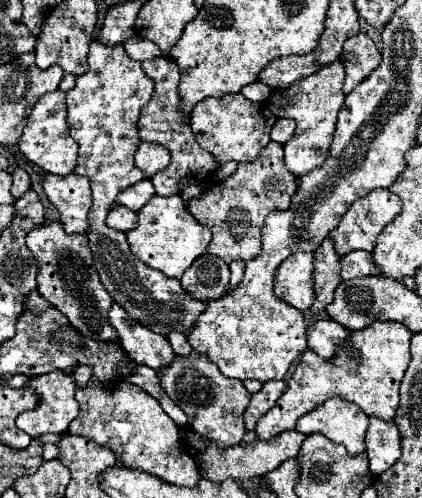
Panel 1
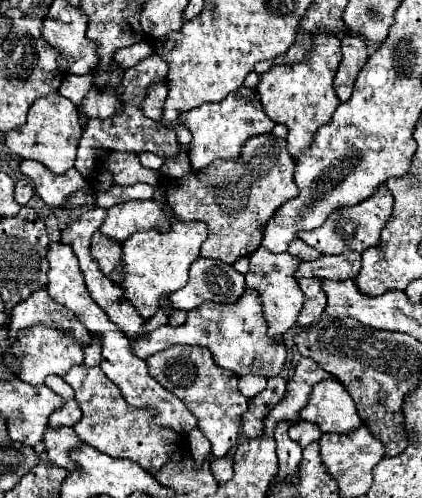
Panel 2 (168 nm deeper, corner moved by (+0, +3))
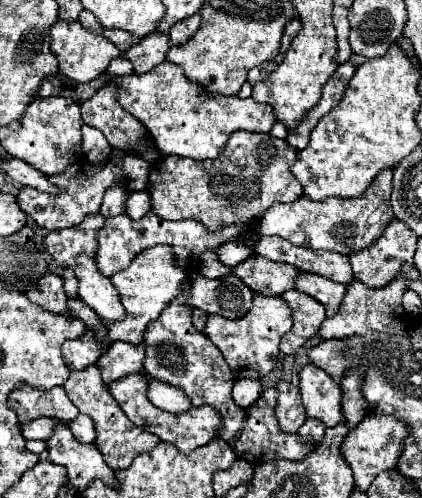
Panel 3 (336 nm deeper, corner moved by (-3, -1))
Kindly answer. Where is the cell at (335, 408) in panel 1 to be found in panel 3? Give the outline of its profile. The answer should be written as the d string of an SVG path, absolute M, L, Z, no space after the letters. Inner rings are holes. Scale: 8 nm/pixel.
M310 363L300 371L300 395L308 417L324 421L326 427L344 421L342 391L324 369Z

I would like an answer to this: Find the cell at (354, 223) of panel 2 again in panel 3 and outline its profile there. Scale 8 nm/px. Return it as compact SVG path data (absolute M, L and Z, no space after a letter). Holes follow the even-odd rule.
M392 169L382 171L382 175L376 175L376 179L368 185L368 191L364 191L364 195L354 199L328 197L324 201L310 201L308 197L300 197L290 203L276 203L264 213L264 217L260 217L258 233L278 235L300 247L328 249L350 255L352 251L360 251L372 245L386 229L388 219L394 217L390 209L390 193L392 193Z

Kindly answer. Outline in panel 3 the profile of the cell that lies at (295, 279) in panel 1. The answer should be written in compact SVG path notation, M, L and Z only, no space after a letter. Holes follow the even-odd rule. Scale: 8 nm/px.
M254 295L254 305L250 313L242 319L230 321L218 315L208 315L208 323L204 327L204 335L212 339L212 343L222 351L226 363L232 367L234 379L262 379L276 367L278 361L278 345L284 333L292 327L292 311L282 297L264 297Z

